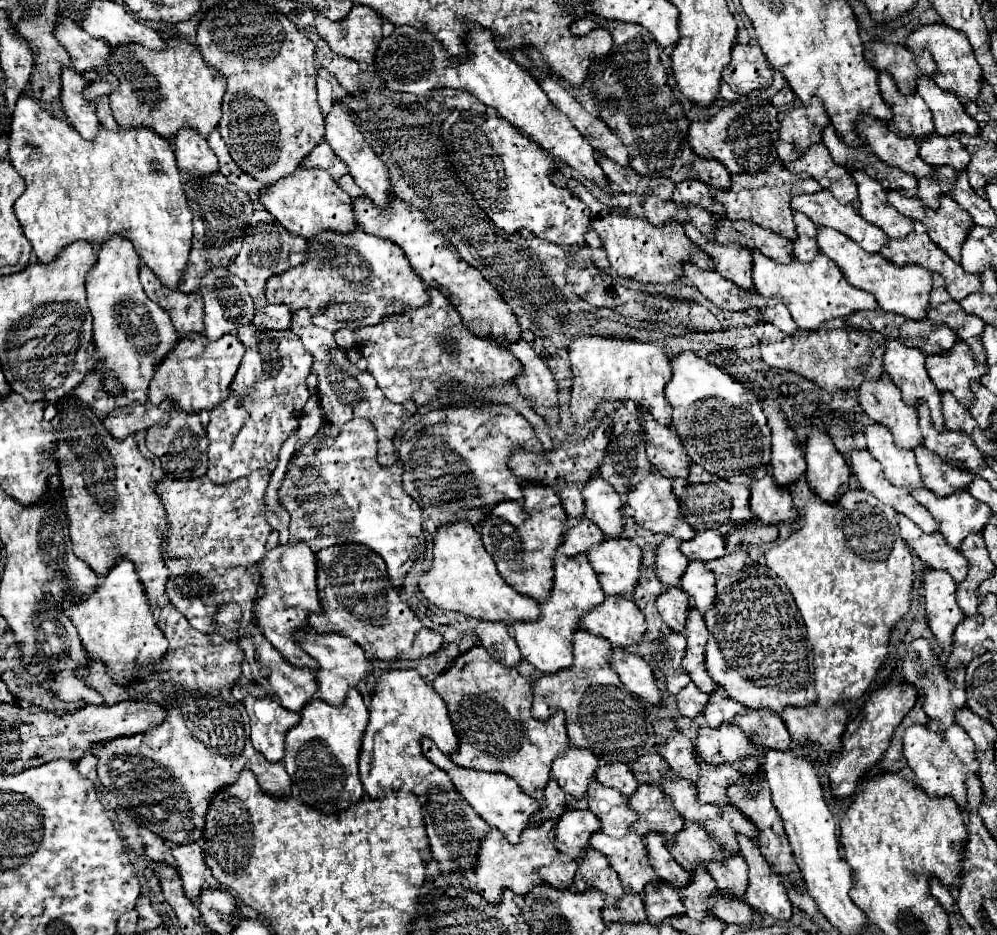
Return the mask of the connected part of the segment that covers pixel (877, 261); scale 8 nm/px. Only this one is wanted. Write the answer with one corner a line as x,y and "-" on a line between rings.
827,226
817,228
817,246
825,256
829,256
841,268
845,278
855,288
871,292
877,298
879,308
883,308
887,312
903,314
905,318
911,318
911,320
925,318
925,312
929,306
929,288
931,288
929,270
925,270
917,264
899,266
899,264
893,264
891,260
883,258
881,254
869,254
857,242
853,242
845,234
841,234
833,228
827,228

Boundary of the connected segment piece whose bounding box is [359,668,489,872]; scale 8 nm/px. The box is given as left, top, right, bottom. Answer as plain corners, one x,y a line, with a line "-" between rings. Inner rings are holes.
415,668
383,670
371,696
369,724
363,732
359,752
359,778
369,798
381,798
383,794
399,788
407,788
417,796
423,796
423,818
431,844
431,854
437,858
441,870
465,870
473,868
473,852
477,852
477,840
489,824
461,800
455,792
449,776
425,760
421,752
421,738
431,738
445,754
457,748
457,736
449,720
445,702
441,696
421,678

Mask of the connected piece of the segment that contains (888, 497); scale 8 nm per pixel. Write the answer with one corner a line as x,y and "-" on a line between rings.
853,448
849,452
849,460
851,460
853,476
857,478
857,482
861,484
863,490
871,492
877,500
893,506
897,512
911,518
923,532
939,530
933,516
929,516
929,512
921,504
917,504
917,500
913,500
913,496
909,492
891,484
883,476
881,466
877,464
877,460
873,460
873,456
867,450

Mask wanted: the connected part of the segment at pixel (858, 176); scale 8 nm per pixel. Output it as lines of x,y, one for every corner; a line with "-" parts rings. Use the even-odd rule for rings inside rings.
849,170
849,174
859,190
859,202
861,202
859,214
867,222
879,226
889,238
903,238
913,230
911,220
901,216
885,200
885,190
875,178
871,178
867,172
861,170

